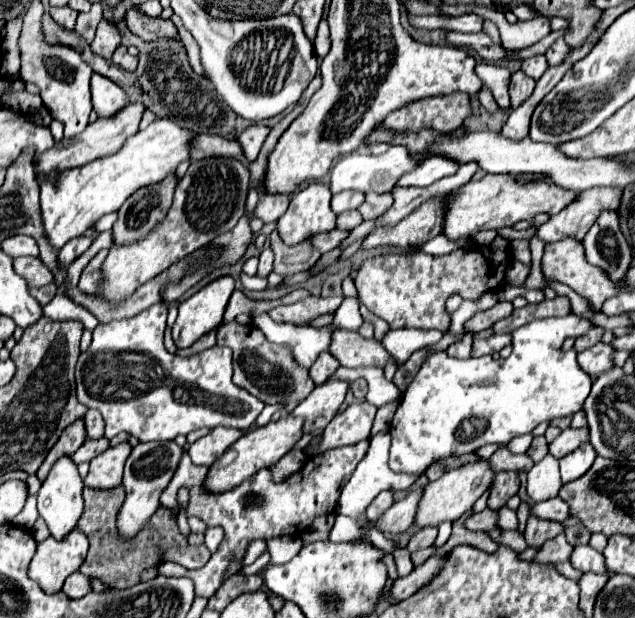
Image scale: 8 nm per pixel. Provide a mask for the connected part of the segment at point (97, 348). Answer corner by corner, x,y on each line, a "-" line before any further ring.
158,302
134,318
114,320
108,324
98,324
94,330
94,340
90,350
80,354
76,364
76,386
78,386
78,400
88,406
96,408
104,422
106,422
106,438
114,438
120,432
126,432
140,442
168,442
180,434
190,434
202,426
216,428
238,428
248,430
256,416
262,412
264,404
238,388
232,382
232,350
214,346
190,358
180,358
168,354
164,348
164,326
166,326
168,308
164,302

